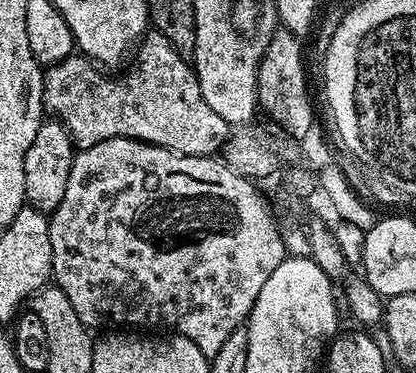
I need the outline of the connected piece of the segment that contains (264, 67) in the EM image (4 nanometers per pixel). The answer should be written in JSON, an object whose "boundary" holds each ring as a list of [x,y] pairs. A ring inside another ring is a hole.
{"boundary":[[[279,28],[258,65],[258,104],[290,137],[306,137],[314,125],[314,105],[306,86],[306,69],[302,66],[303,42],[288,30]]]}

